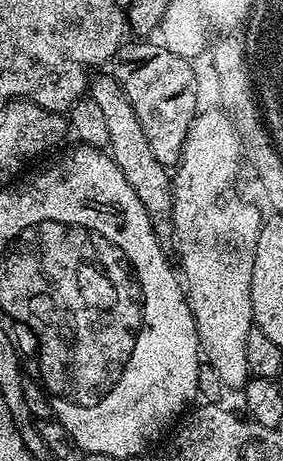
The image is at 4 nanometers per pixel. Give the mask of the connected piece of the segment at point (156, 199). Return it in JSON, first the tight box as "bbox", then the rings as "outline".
{"bbox":[89,74,173,241],"outline":[[[114,74],[99,75],[90,80],[89,97],[101,105],[105,112],[105,122],[109,124],[109,154],[111,159],[125,173],[125,181],[133,185],[133,193],[145,205],[145,213],[149,213],[149,221],[153,225],[155,235],[161,241],[172,238],[171,210],[173,209],[172,176],[168,168],[163,166],[157,157],[153,157],[153,149],[149,149],[149,137],[145,137],[145,129],[141,129],[141,121],[137,121],[137,113],[133,105],[129,105],[129,97],[125,97],[123,87],[115,80]]]}

